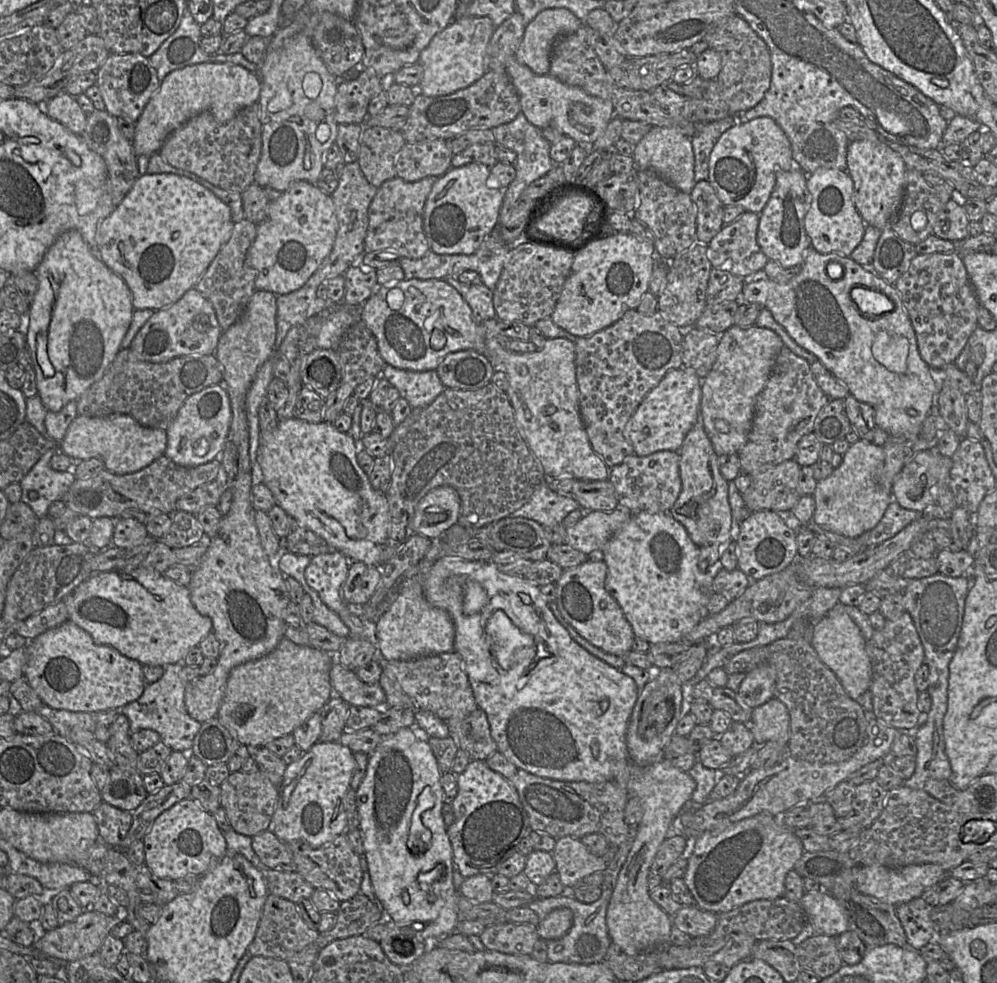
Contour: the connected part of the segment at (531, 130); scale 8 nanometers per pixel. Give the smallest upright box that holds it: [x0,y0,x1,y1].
[492,112,555,222]

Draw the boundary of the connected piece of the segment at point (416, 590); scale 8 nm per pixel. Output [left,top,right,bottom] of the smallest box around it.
[374,576,455,660]

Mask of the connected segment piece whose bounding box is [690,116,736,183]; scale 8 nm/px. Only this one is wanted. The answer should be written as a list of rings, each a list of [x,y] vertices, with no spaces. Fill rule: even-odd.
[[[733,116],[711,123],[695,124],[696,131],[690,138],[694,154],[695,183],[708,181],[711,151],[722,134],[735,124],[736,119]]]

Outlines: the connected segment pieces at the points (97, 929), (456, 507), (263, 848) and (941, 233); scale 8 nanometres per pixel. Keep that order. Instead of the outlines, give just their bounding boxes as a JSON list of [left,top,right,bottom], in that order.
[[33,906,126,962],[413,486,461,540],[251,830,295,871],[933,199,969,244]]

